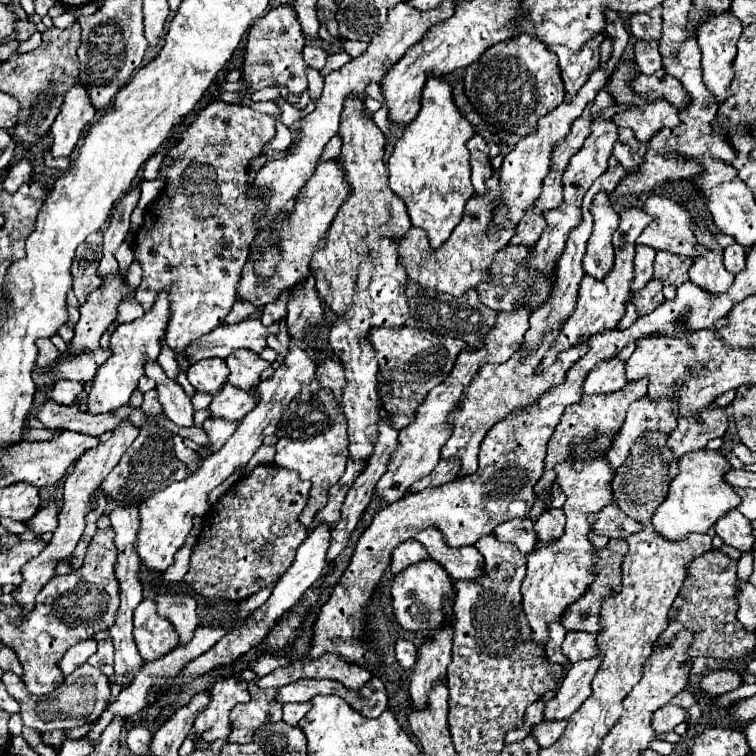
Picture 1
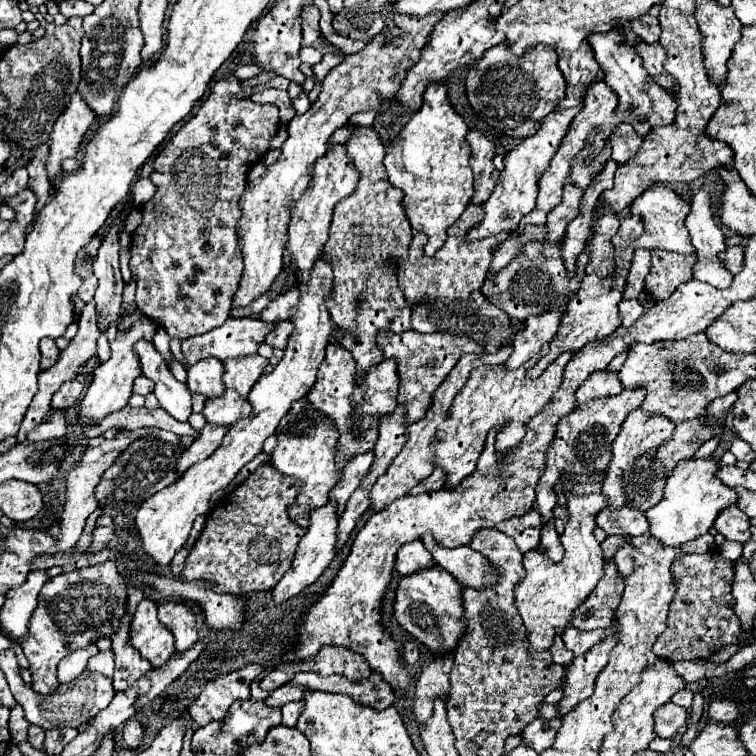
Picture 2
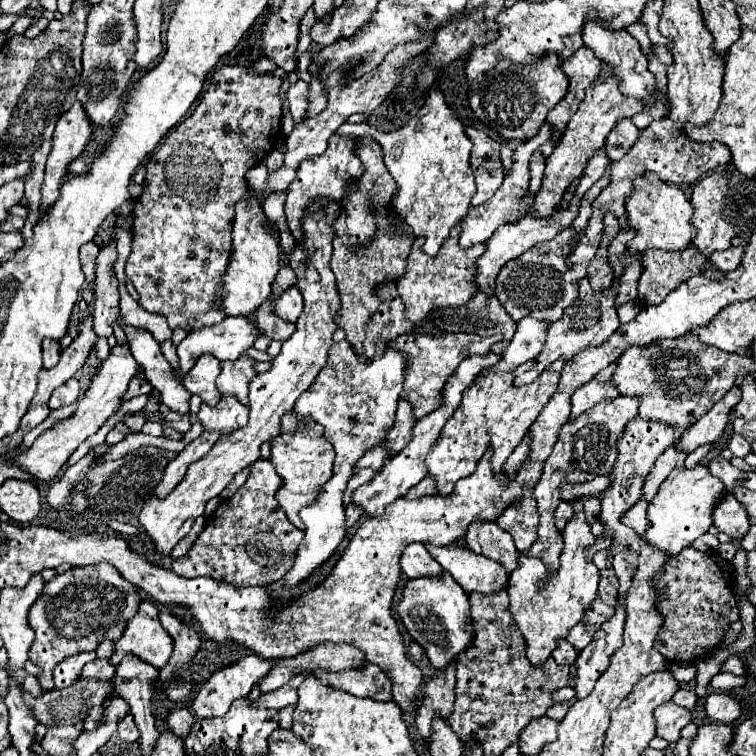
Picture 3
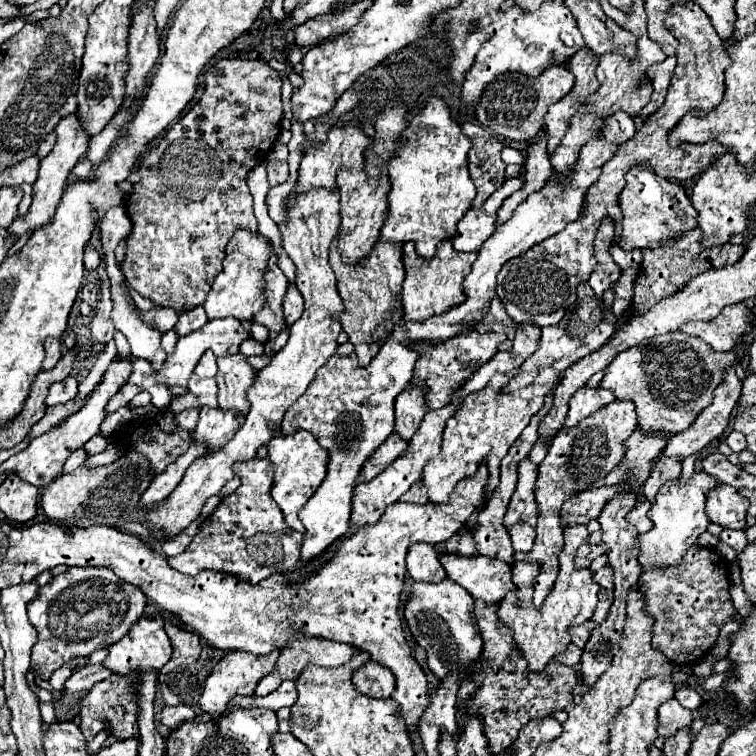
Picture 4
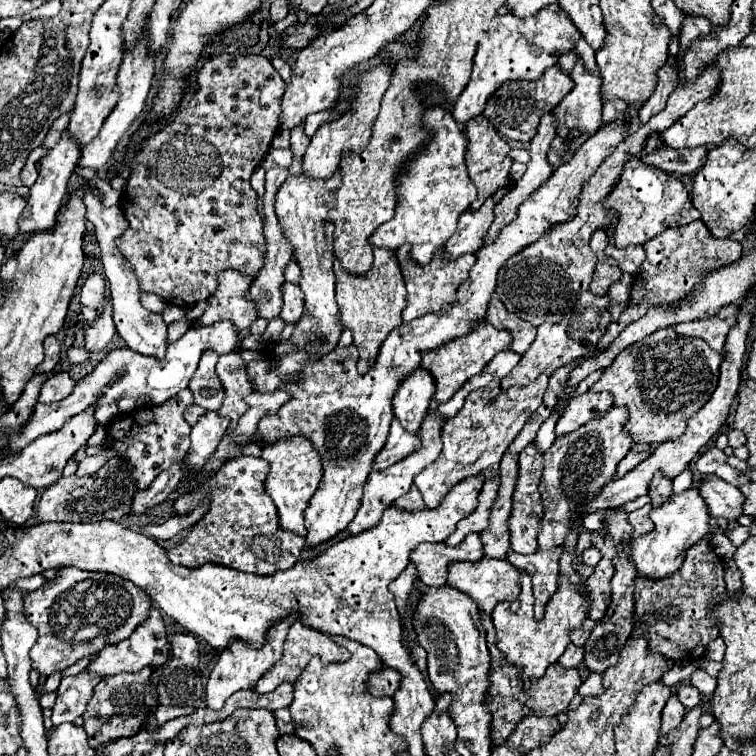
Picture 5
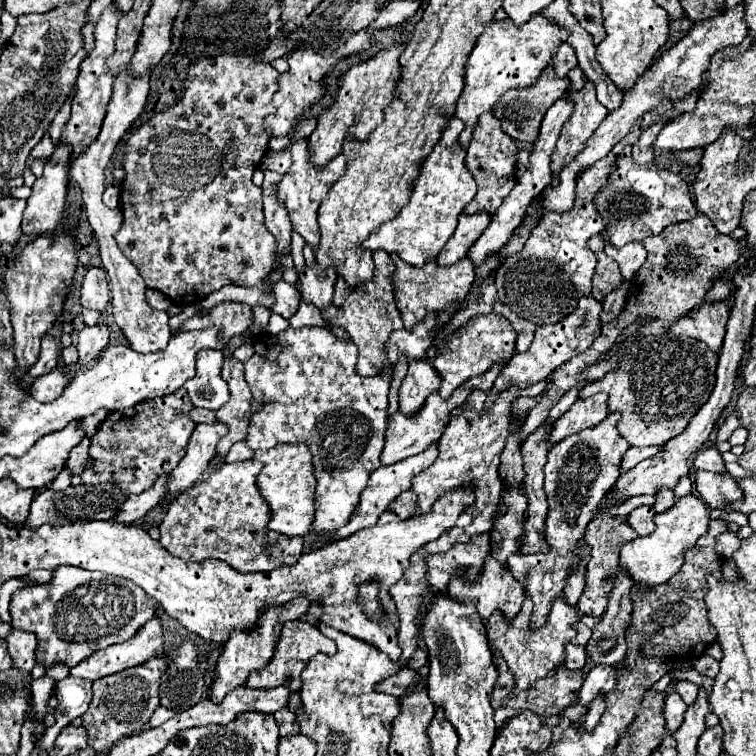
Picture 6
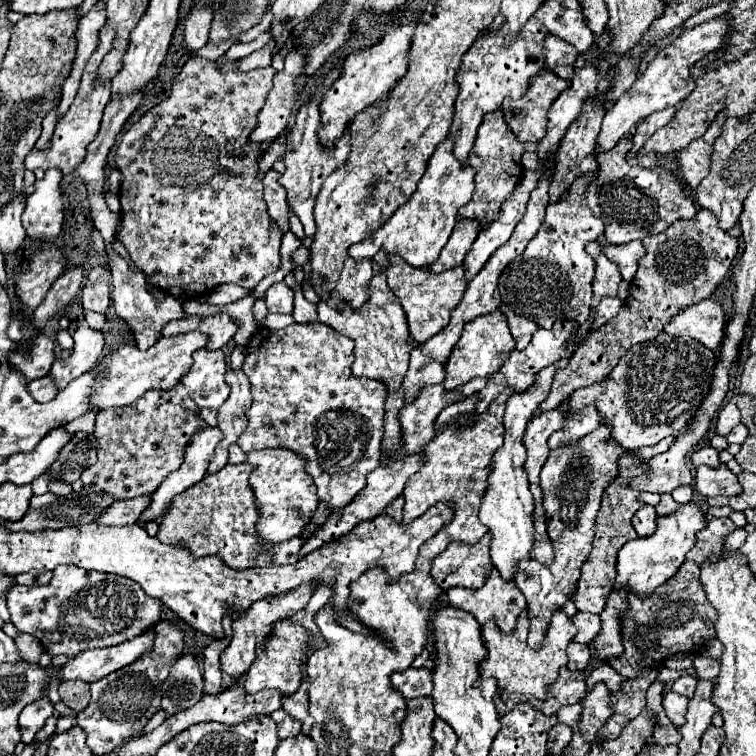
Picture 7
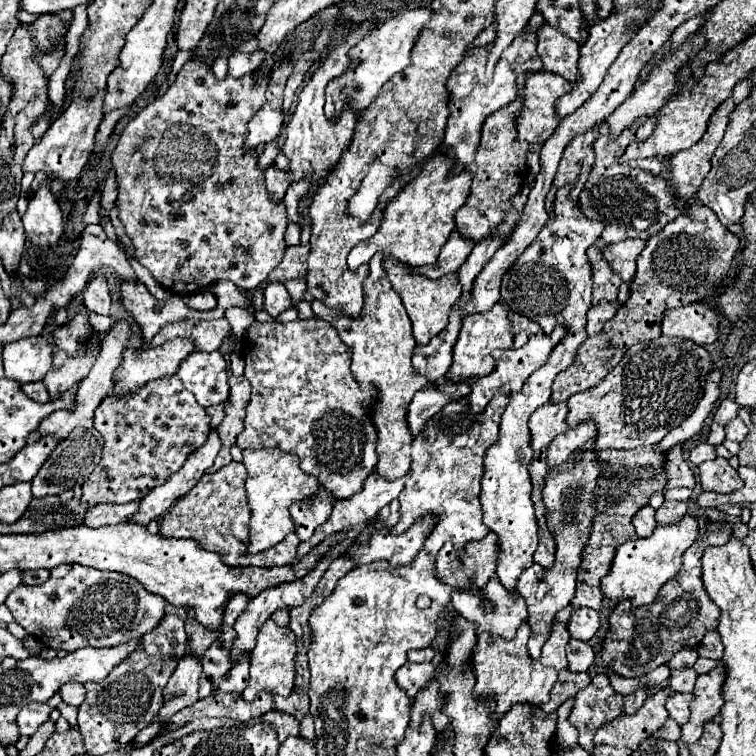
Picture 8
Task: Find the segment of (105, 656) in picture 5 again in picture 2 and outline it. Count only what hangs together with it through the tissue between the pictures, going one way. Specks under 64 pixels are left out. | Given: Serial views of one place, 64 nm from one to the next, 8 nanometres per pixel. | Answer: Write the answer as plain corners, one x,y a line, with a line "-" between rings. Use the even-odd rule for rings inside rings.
144,598
136,606
130,628
130,642
154,668
164,664
168,656
176,650
172,632
156,618
154,600

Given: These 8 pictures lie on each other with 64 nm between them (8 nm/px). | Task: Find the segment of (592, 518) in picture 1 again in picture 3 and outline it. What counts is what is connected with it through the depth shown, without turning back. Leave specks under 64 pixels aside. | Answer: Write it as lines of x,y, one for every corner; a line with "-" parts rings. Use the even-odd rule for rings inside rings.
640,498
628,512
624,512
624,516
620,518
622,524
630,526
638,536
644,536
644,532
648,530
648,518
646,518
646,506
648,502
644,498

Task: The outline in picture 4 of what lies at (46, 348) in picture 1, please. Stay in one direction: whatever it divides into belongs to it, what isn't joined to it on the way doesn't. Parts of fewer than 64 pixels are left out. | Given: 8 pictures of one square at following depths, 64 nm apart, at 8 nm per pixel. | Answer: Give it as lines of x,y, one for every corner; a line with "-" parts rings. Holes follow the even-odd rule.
48,338
48,340
44,342
44,348
46,348
44,370
52,370
52,368
58,364
60,356
62,356
62,344
60,344
58,338

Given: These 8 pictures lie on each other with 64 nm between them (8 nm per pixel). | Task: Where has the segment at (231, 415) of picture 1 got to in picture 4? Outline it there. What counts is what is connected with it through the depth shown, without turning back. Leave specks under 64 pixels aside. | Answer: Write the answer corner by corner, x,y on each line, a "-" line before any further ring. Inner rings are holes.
200,408
200,420
194,430
194,440
208,440
208,452
214,452
220,448
220,444
228,442
228,436
232,438
236,430
242,426
244,418
238,418
236,410
224,412
222,408

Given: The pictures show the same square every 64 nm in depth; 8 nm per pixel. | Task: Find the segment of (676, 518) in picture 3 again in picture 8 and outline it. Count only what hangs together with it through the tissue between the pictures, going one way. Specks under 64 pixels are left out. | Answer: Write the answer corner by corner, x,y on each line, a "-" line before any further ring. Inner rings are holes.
686,512
684,518
676,524
658,524
650,538
636,538
624,542
612,562
612,570
602,580
602,592
608,600
620,602
630,600
632,606
646,606
656,600
656,594
662,584
676,576
682,566
682,554
698,538
698,520
694,514

